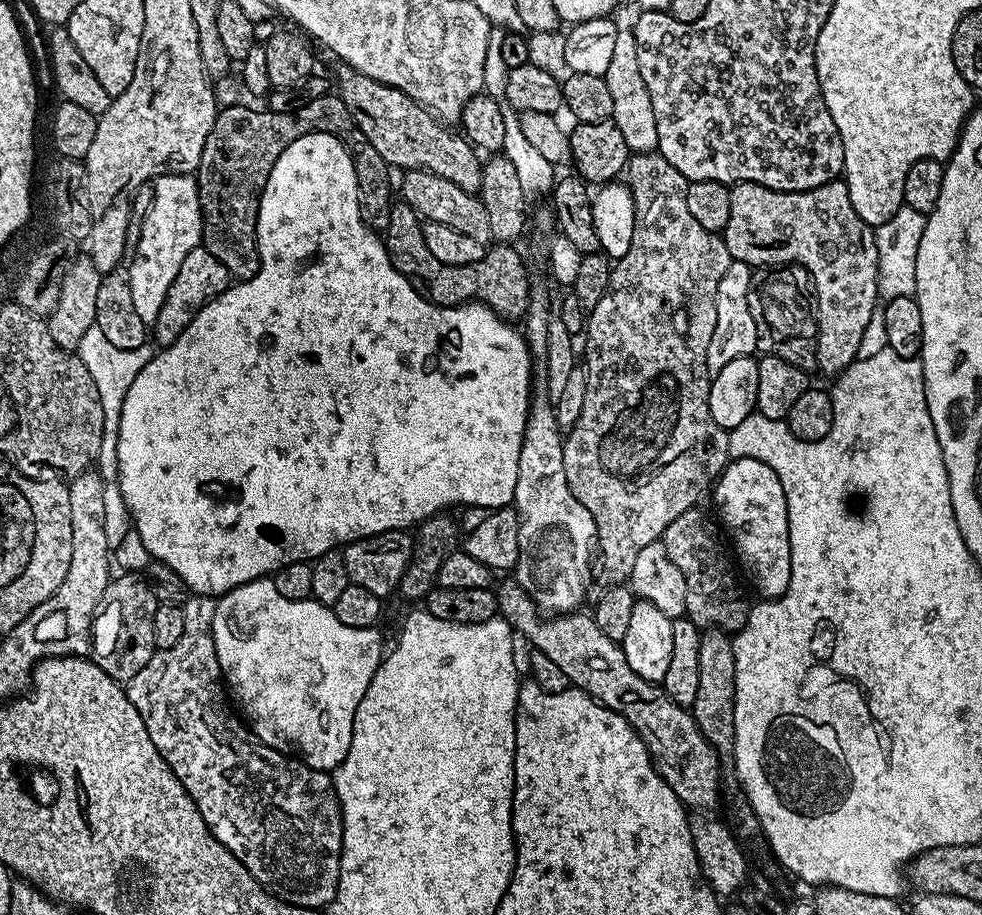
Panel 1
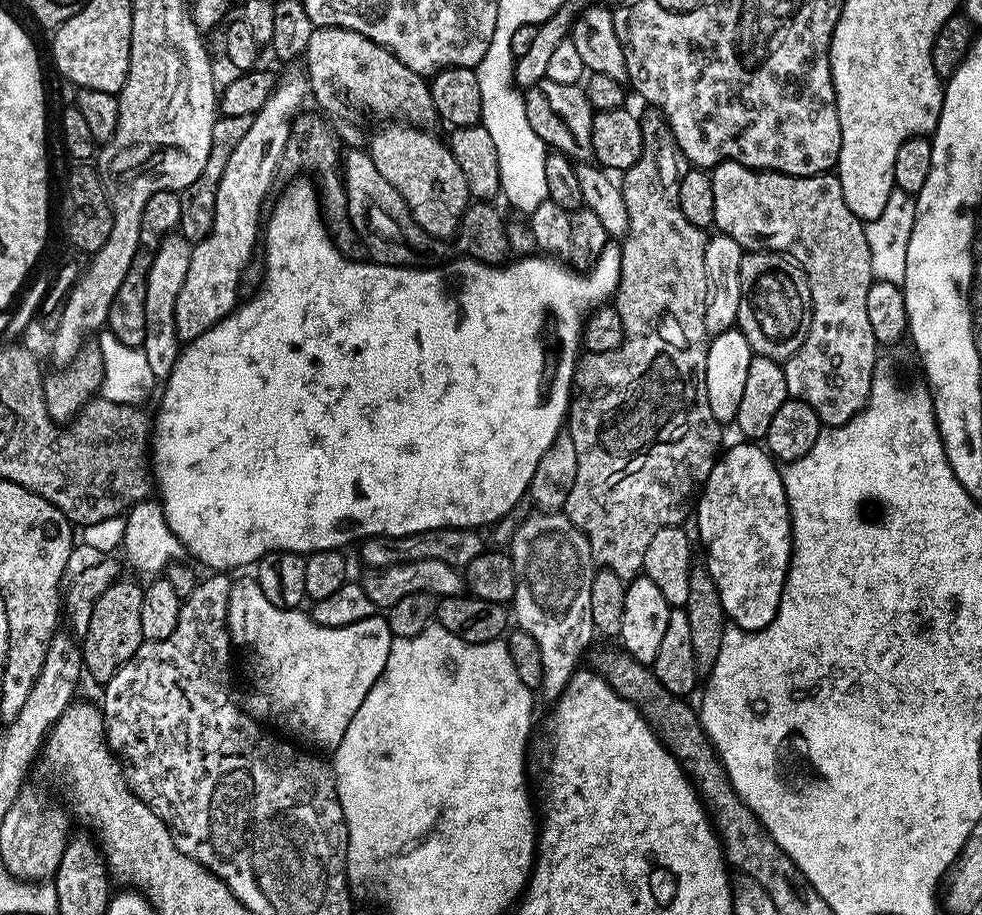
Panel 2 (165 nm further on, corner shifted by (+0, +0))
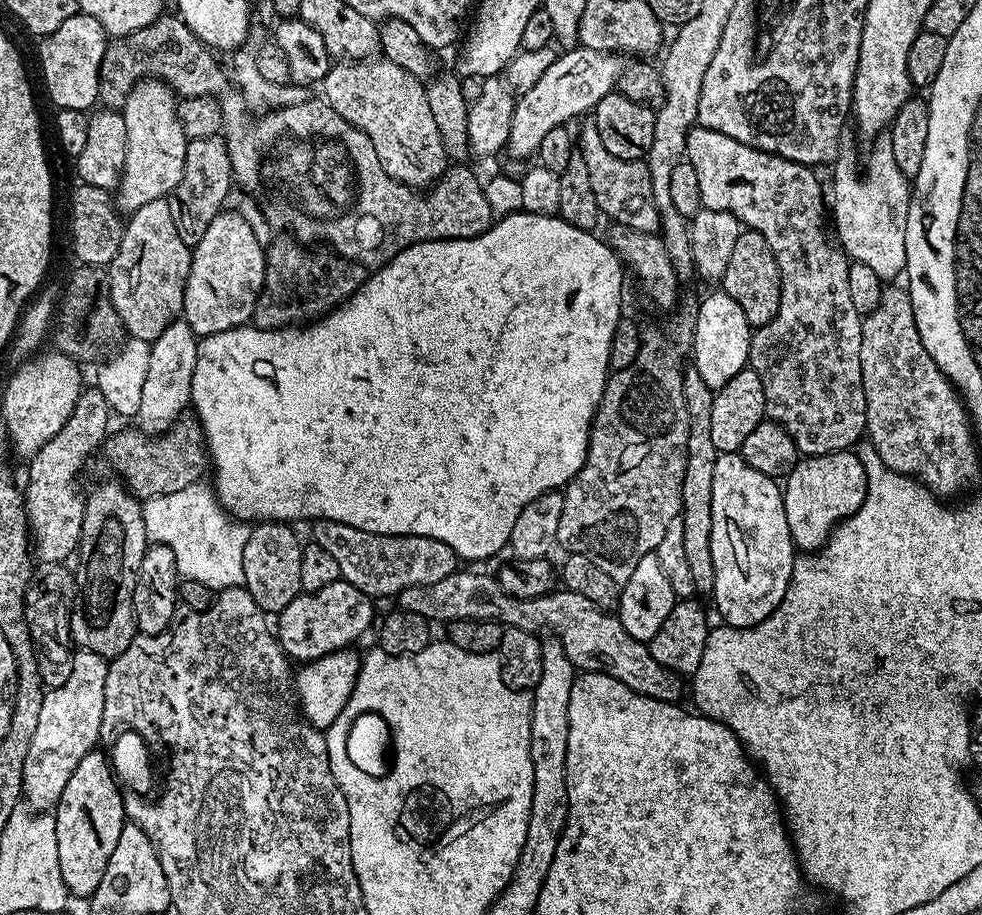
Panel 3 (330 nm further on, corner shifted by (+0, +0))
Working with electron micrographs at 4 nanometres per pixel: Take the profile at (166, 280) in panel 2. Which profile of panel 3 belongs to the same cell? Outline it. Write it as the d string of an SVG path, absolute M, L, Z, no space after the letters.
M182 318L166 326L158 338L151 341L150 362L146 382L143 383L142 404L139 419L145 420L143 431L149 434L163 434L184 415L192 398L192 379L196 365L197 336Z

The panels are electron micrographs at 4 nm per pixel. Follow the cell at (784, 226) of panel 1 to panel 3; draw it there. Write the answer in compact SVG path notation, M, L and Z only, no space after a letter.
M699 126L688 129L686 160L698 173L704 207L734 214L745 229L762 234L780 267L780 309L769 324L752 332L747 363L762 378L767 419L788 429L801 457L851 449L868 427L862 386L862 317L850 299L850 261L835 243L824 241L826 196L820 193L819 178L807 164L790 162Z

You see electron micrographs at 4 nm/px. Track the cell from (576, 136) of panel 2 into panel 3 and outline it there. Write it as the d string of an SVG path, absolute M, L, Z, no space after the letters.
M595 123L578 132L578 150L582 158L586 158L586 170L590 170L590 186L594 190L594 198L598 198L598 206L605 217L613 225L620 224L636 231L659 233L660 212L654 202L654 190L650 186L650 170L644 160L623 160L614 158L602 138L598 138Z

